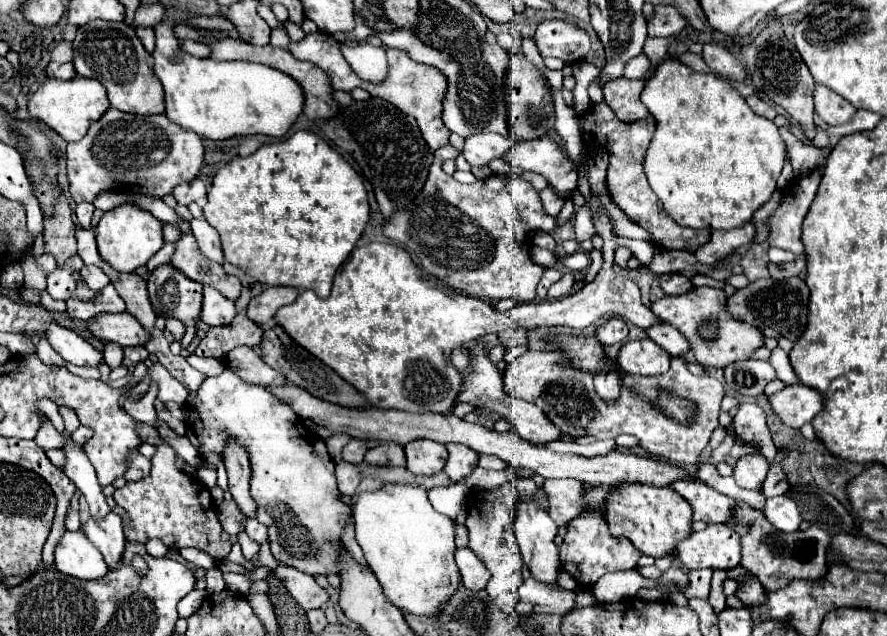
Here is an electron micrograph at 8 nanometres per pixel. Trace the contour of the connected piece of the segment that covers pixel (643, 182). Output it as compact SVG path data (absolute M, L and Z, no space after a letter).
M605 101L595 103L593 109L581 119L583 133L589 135L589 149L603 149L609 155L609 167L607 167L607 189L613 199L613 203L637 225L647 229L651 233L651 241L663 249L683 249L689 253L695 253L697 247L709 241L711 231L693 231L687 227L681 227L679 223L673 223L673 219L665 213L661 201L653 193L653 189L647 183L647 177L643 173L643 157L651 143L651 135L655 131L655 119L653 115L647 115L641 121L625 123L613 115L609 105Z

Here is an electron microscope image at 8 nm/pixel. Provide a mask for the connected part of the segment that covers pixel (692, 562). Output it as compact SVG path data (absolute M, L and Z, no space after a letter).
M707 525L677 545L677 557L687 569L727 571L741 561L741 539L729 525Z

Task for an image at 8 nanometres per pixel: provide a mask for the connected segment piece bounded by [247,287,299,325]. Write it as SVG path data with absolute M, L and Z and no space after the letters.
M267 287L259 297L255 297L249 307L247 307L247 317L257 323L257 325L265 325L273 319L275 311L283 305L291 305L297 299L299 291L297 289L289 289L289 287Z

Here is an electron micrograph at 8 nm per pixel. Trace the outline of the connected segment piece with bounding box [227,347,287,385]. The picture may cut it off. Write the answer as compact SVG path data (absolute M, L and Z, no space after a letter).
M235 347L227 353L227 369L235 371L241 379L253 383L287 383L281 373L271 369L263 359L249 347Z

